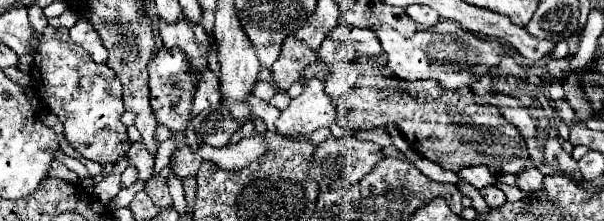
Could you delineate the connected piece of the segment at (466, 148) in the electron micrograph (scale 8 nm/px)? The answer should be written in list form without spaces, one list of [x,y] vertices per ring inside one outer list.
[[[358,59],[358,65],[362,65],[360,77],[354,87],[346,89],[346,97],[366,113],[370,123],[396,125],[414,151],[454,173],[464,165],[478,163],[488,165],[494,175],[522,173],[530,165],[524,137],[500,115],[498,107],[478,105],[468,87],[462,87],[461,91],[446,91],[435,79],[408,83],[397,76],[380,76],[371,80],[370,68],[382,68],[386,64],[387,61],[380,59]]]

